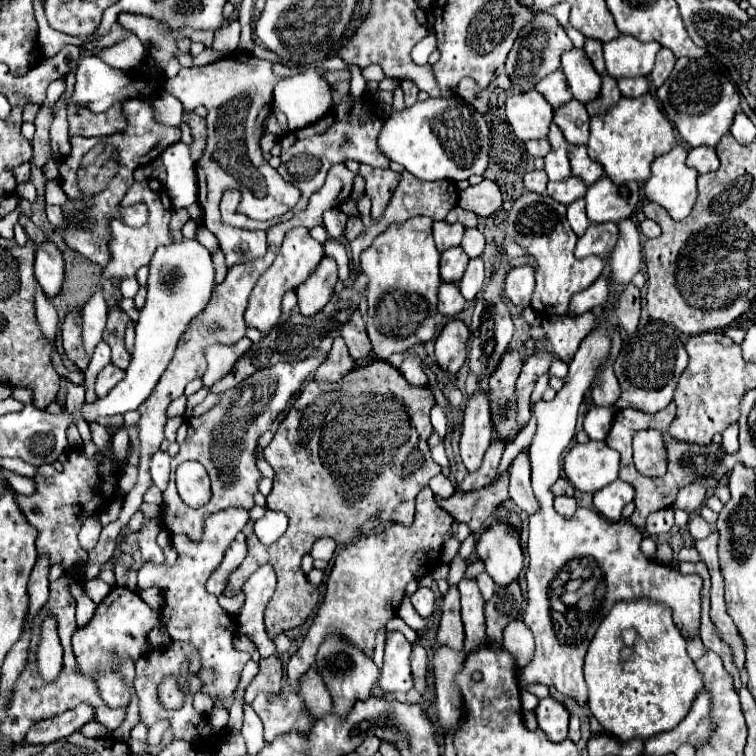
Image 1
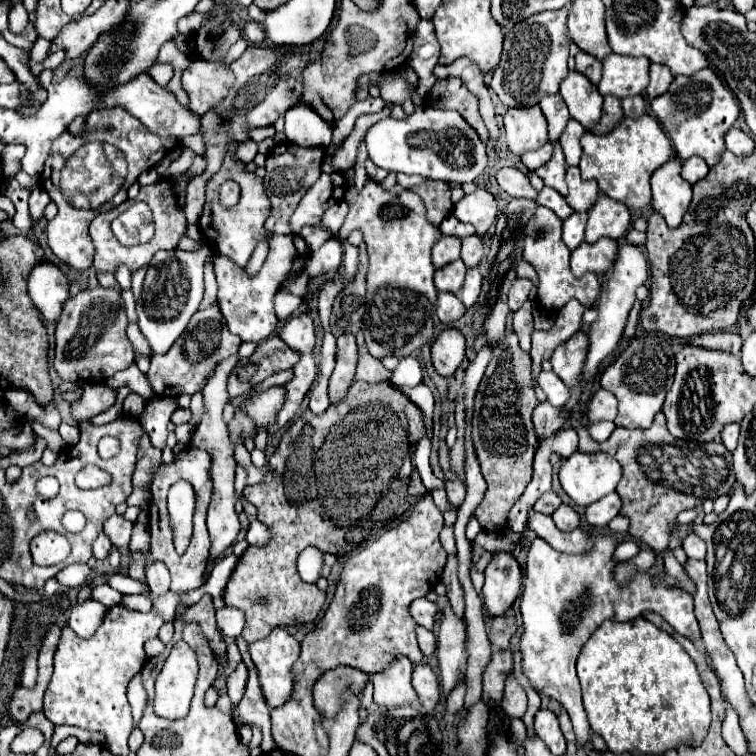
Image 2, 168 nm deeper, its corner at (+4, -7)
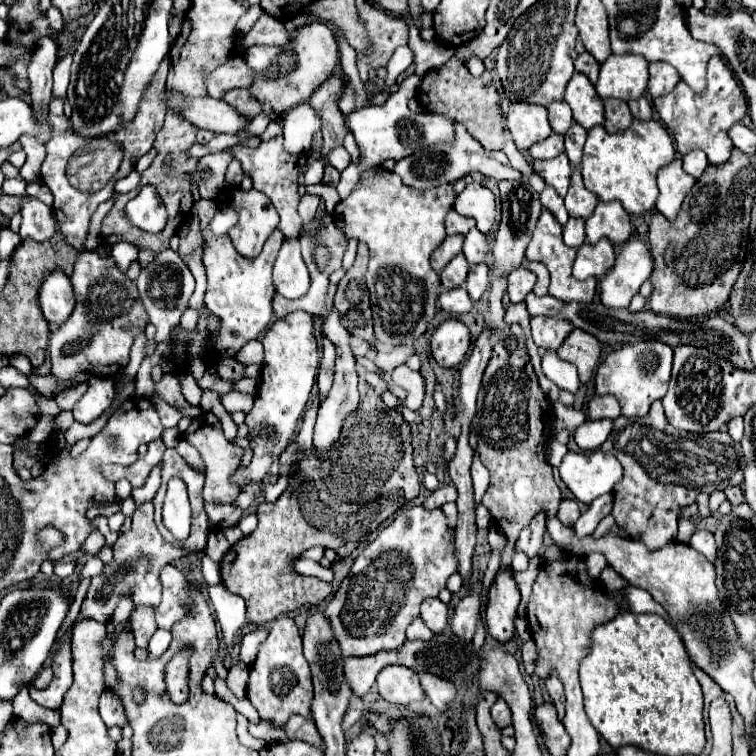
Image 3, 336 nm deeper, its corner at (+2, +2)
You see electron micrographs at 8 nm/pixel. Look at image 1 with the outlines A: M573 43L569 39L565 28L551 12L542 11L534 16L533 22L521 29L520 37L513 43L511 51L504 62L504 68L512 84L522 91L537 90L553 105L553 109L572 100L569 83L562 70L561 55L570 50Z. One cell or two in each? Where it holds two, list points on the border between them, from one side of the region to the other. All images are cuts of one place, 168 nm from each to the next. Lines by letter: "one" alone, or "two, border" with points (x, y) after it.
A: two, border (561, 69), (554, 69), (547, 73), (534, 88)

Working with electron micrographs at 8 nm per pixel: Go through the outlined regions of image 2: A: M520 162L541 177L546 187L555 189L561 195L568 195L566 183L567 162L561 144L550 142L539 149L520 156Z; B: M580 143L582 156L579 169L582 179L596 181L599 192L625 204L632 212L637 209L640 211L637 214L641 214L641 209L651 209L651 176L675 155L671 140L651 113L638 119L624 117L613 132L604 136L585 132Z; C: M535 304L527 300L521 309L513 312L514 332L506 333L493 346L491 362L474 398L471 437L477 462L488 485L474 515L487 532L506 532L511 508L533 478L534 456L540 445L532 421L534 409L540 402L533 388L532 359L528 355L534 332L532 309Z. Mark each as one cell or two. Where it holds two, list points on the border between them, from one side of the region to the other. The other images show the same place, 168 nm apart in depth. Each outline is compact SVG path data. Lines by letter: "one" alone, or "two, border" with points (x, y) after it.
A: two, border (553, 144), (550, 159), (533, 171)
B: one
C: two, border (515, 332), (518, 345), (527, 354)

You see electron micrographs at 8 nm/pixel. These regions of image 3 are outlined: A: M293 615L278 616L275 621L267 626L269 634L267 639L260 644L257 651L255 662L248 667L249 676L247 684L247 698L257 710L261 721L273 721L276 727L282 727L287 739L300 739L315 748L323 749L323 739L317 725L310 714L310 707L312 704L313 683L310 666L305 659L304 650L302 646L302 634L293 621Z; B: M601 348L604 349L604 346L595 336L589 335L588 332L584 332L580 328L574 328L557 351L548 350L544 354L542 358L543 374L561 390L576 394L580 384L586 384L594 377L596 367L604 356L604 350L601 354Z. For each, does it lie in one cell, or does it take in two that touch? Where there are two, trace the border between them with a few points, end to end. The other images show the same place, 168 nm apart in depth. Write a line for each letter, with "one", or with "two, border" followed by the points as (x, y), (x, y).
A: two, border (309, 714), (305, 716), (294, 713), (286, 720), (282, 727)
B: two, border (556, 351), (560, 357), (570, 361), (576, 367), (577, 377), (581, 383)

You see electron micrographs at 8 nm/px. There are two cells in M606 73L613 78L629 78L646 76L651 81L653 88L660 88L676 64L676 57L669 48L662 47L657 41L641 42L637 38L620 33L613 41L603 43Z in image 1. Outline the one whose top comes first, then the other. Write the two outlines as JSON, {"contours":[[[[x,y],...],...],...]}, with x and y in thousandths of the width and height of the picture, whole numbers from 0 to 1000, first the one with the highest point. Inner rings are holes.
{"contours":[[[[820,44],[811,54],[798,57],[802,97],[811,103],[860,102],[869,70],[876,63],[869,54],[848,56]]],[[[876,62],[869,70],[866,86],[864,94],[860,98],[861,114],[864,116],[873,116],[884,101],[888,99],[888,94],[894,85],[894,75],[890,67],[885,63]]]]}

